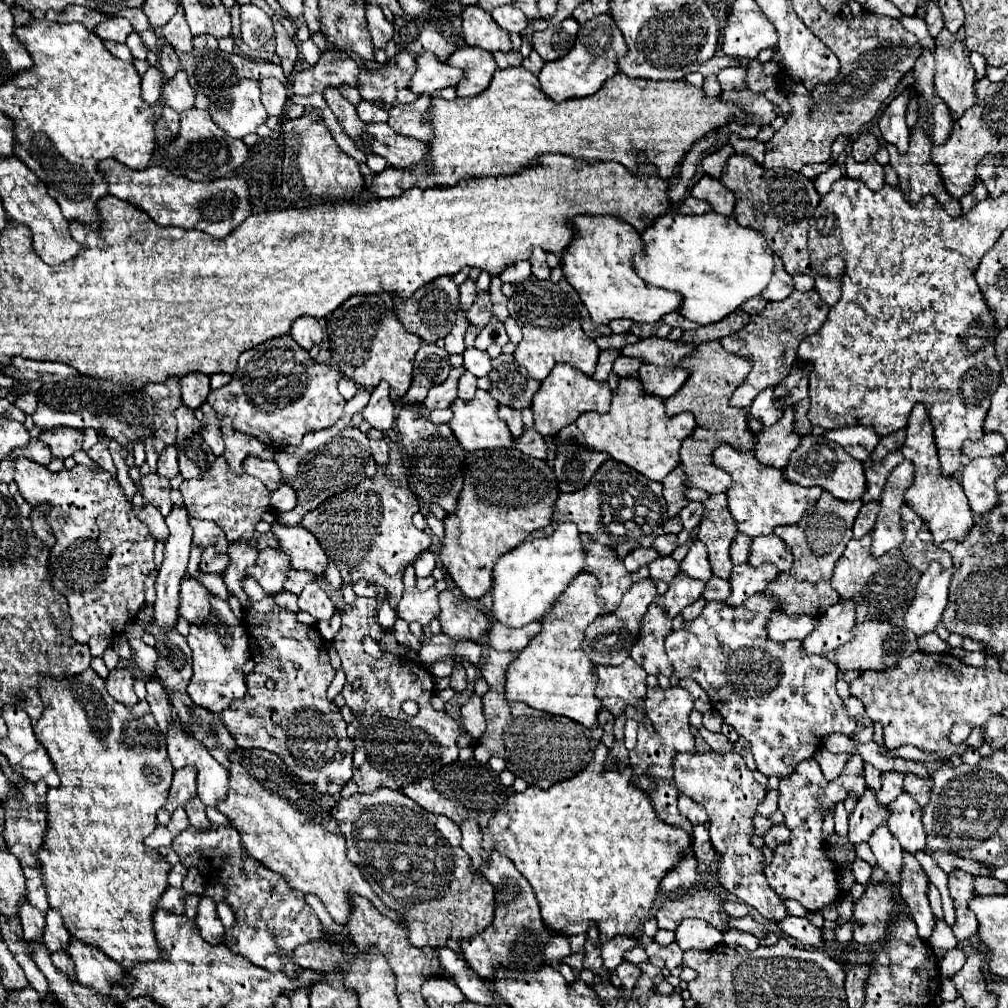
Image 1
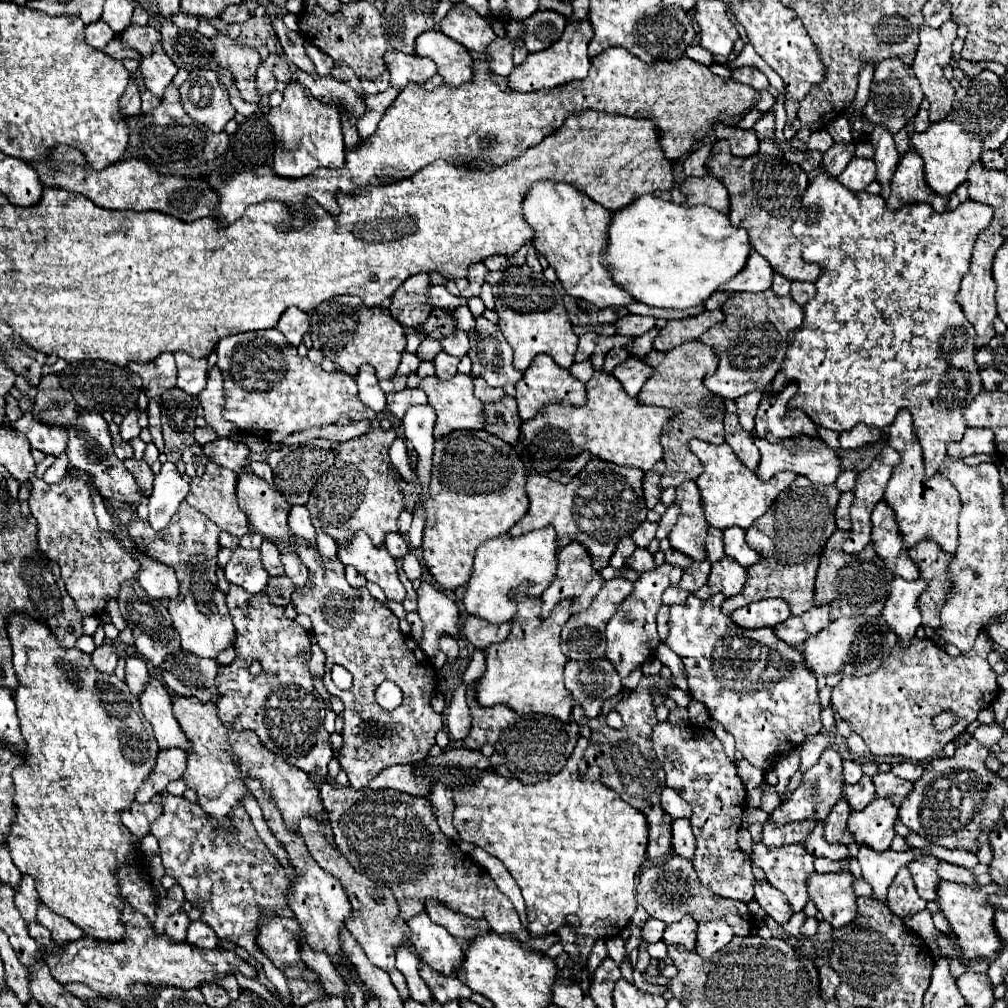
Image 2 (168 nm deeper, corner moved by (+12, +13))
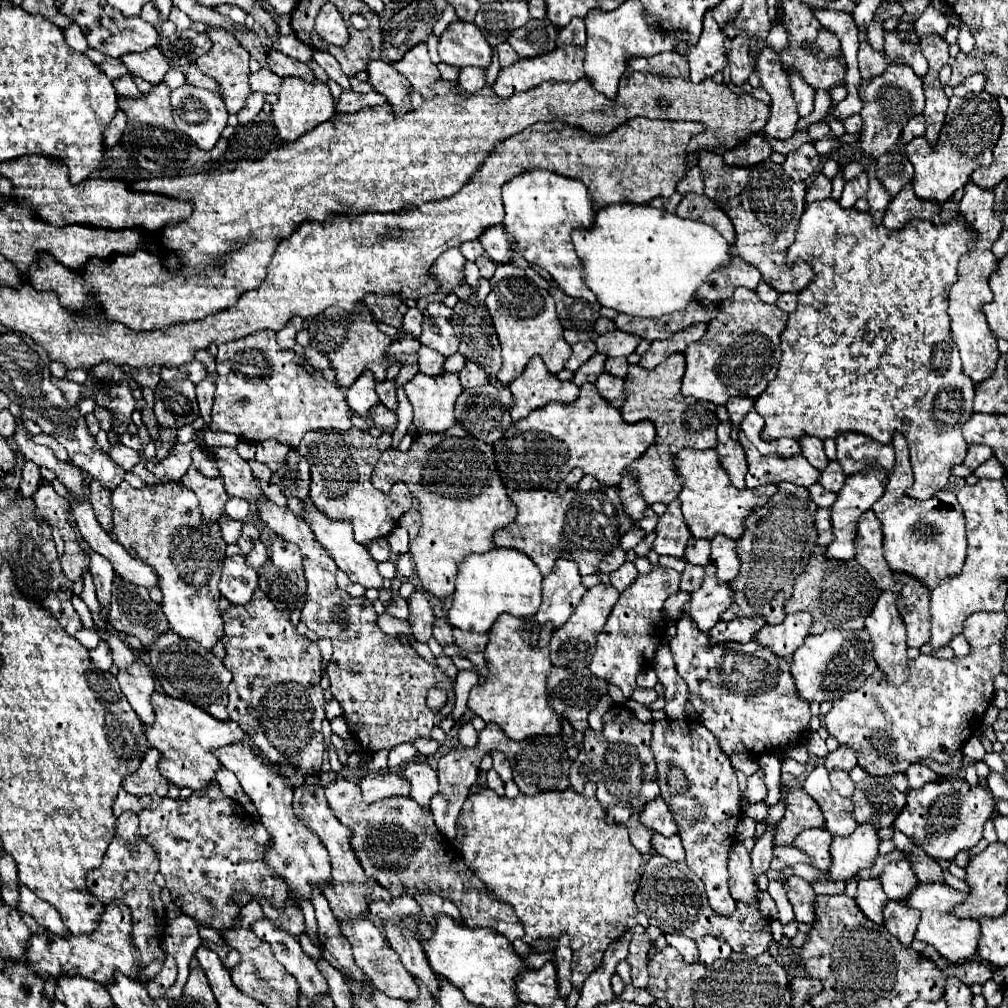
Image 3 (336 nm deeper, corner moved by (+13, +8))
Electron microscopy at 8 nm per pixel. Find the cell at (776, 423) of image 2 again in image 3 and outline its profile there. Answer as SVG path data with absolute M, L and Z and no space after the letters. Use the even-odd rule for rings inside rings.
M800 437L798 439L800 443L800 453L816 467L816 469L824 469L828 465L828 459L824 455L824 447L822 447L822 441L818 437Z

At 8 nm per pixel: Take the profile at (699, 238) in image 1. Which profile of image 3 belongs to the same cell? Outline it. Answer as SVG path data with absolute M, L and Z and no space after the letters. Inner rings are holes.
M614 203L610 207L602 207L596 213L592 229L574 231L572 239L576 253L584 263L586 283L594 291L598 303L634 317L662 317L674 311L684 311L690 299L696 297L698 287L704 285L714 271L728 267L734 257L732 247L726 239L722 239L722 235L718 235L718 231L714 231L714 227L700 221L682 219L650 205Z

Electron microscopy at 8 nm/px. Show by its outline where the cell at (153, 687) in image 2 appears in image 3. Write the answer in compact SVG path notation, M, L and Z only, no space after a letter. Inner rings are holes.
M138 659L130 669L118 673L118 683L142 723L154 723L154 705L150 703L150 695L154 695L154 677L148 665Z

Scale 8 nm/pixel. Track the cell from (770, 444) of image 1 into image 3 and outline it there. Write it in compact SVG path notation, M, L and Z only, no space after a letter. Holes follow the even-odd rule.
M722 421L718 423L718 455L722 461L722 467L728 471L732 485L734 487L746 487L744 479L746 479L746 453L742 451L742 445L738 441L734 441L730 437L730 423Z

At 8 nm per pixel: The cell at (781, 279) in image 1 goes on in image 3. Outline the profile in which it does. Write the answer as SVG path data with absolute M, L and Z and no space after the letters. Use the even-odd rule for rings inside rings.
M734 257L726 269L714 273L698 289L698 297L710 299L712 303L722 303L724 299L728 299L734 293L736 287L756 289L760 281L762 281L762 275L756 267L752 267L750 263L746 263L740 257Z

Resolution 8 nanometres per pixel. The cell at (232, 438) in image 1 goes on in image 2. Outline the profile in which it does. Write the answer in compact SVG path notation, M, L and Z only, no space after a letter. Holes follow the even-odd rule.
M213 366L209 370L209 380L207 380L207 386L205 390L199 394L199 400L201 400L201 406L205 410L205 420L207 424L221 436L221 438L227 438L231 434L237 434L241 440L245 434L241 434L237 430L237 426L231 426L231 422L227 422L223 418L223 376L221 376L221 370L217 366Z

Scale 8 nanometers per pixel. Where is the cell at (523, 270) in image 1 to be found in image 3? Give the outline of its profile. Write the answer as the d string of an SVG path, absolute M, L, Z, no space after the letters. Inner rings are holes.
M468 241L468 243L464 243L464 245L460 247L460 251L462 251L462 255L464 255L468 261L476 261L480 255L484 255L484 249L482 249L480 241Z

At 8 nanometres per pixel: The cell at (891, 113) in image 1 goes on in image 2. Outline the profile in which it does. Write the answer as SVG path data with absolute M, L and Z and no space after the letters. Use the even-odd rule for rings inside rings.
M875 126L871 134L871 142L875 146L873 162L877 164L877 182L881 184L879 196L887 200L891 194L891 178L893 178L895 166L899 164L899 152L895 150L893 136L889 134L889 130L883 130L883 126Z

